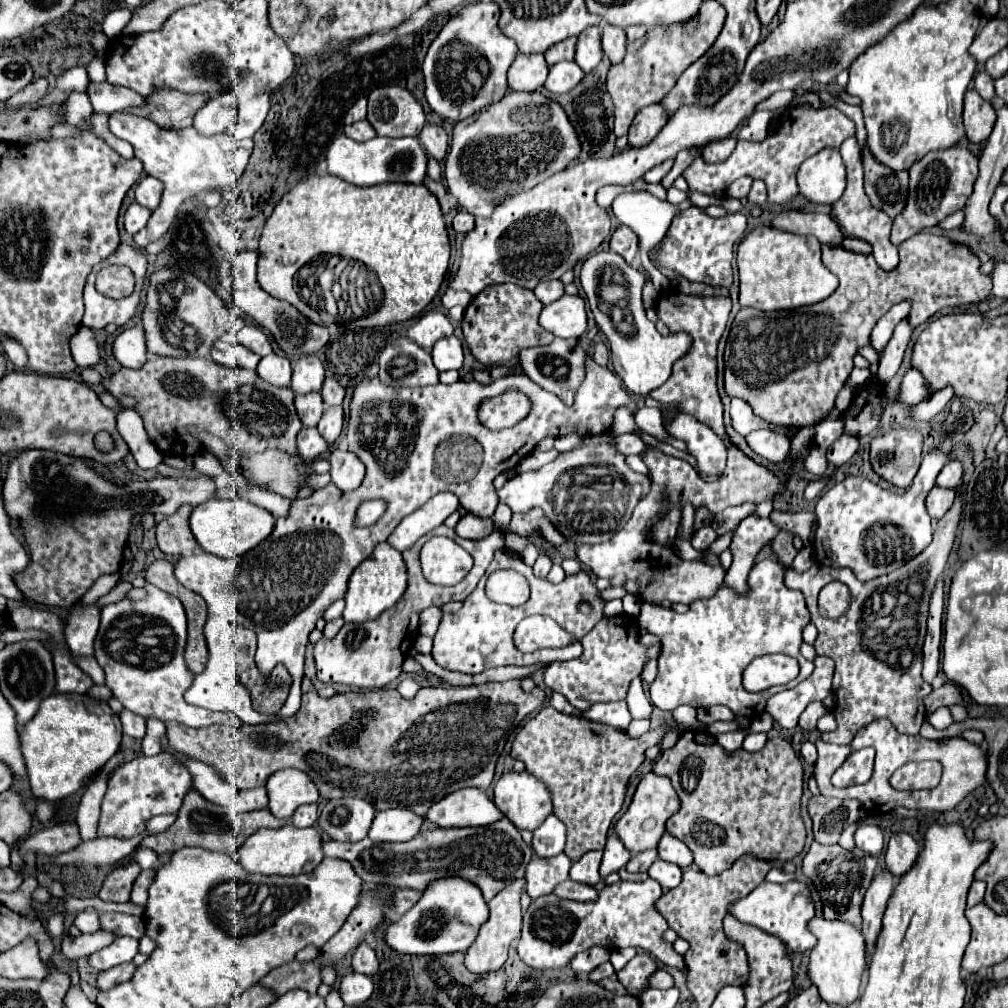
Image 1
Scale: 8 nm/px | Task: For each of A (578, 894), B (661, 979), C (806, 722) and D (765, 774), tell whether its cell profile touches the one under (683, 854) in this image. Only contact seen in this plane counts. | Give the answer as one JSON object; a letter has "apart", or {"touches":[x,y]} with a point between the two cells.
{"A":"apart","B":"apart","C":"apart","D":{"touches":[684,844]}}

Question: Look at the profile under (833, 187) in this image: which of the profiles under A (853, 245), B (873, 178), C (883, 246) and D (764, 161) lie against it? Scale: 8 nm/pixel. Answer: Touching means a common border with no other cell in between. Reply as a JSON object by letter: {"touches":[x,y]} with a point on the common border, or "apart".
{"A":"apart","B":"apart","C":{"touches":[846,175]},"D":{"touches":[805,160]}}

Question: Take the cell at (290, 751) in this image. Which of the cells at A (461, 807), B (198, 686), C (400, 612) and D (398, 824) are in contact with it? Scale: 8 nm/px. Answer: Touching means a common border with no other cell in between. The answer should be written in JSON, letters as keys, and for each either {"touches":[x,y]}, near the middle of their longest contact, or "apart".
{"A":{"touches":[453,792]},"B":{"touches":[254,723]},"C":{"touches":[372,689]},"D":{"touches":[402,808]}}

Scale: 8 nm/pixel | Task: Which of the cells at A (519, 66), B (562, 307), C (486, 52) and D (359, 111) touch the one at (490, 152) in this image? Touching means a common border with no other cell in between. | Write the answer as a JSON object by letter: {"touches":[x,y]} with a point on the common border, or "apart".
{"A":{"touches":[525,91]},"B":"apart","C":{"touches":[481,108]},"D":"apart"}

